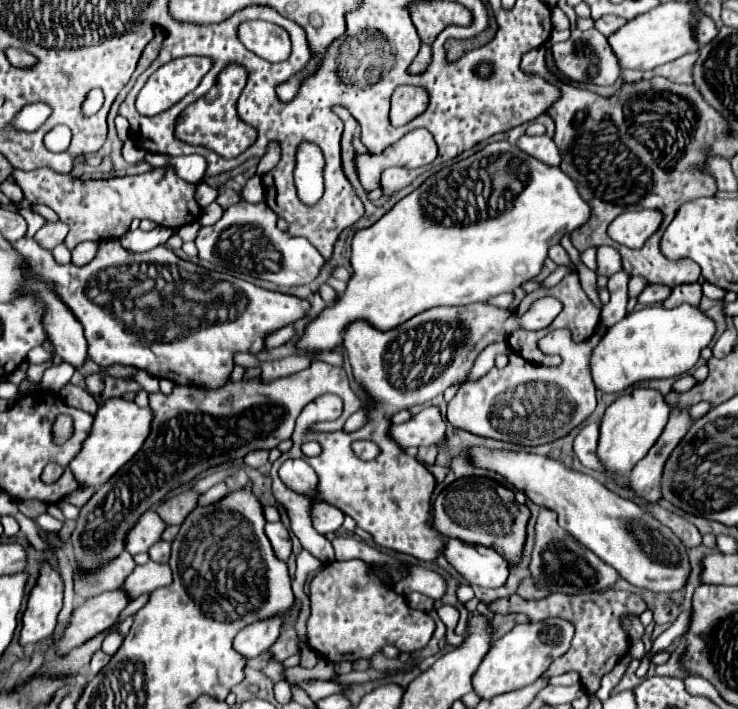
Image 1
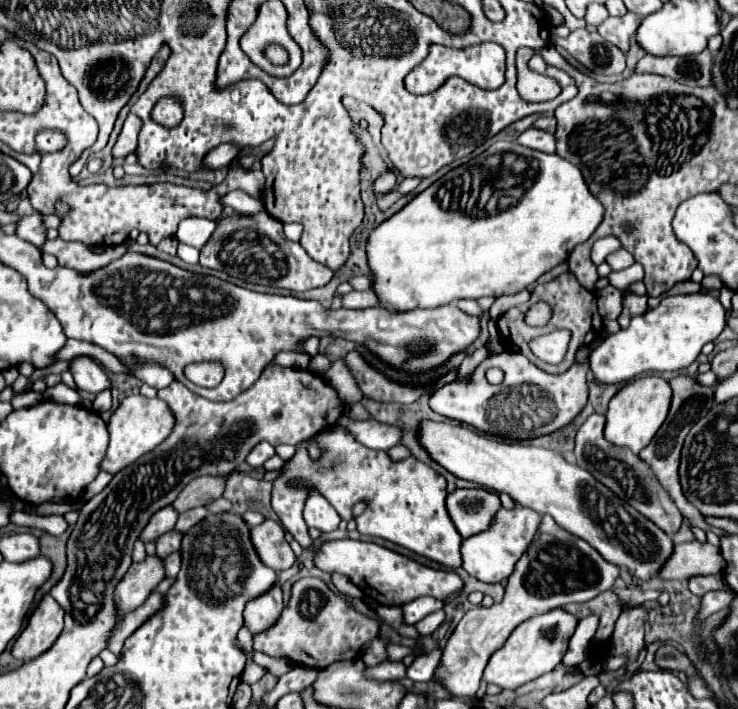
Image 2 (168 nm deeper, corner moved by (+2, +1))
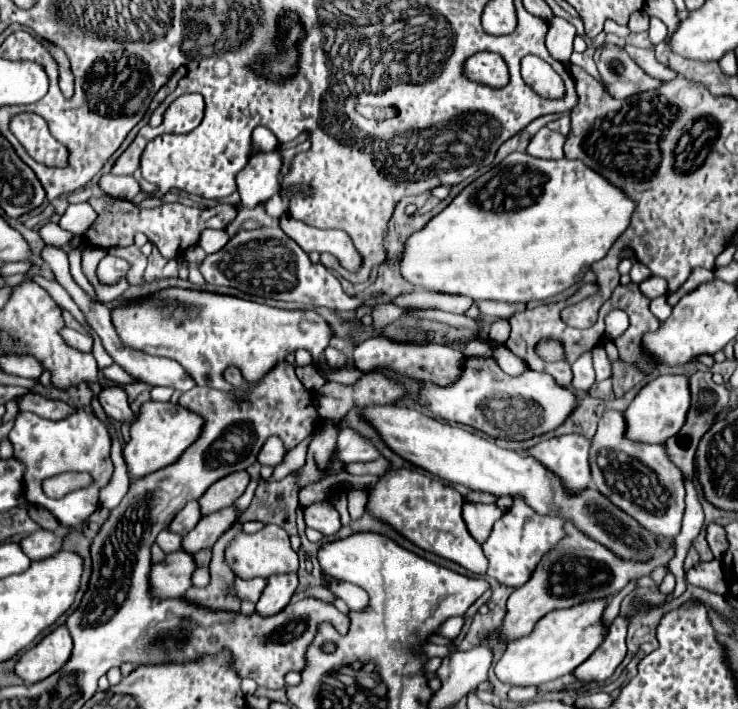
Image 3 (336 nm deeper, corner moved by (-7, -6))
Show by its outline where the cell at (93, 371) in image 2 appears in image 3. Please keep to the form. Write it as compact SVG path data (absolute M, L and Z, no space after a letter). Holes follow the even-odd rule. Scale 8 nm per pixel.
M104 388L98 394L98 400L106 412L108 418L112 418L118 424L132 424L134 422L134 414L128 406L128 398L126 392L122 388Z

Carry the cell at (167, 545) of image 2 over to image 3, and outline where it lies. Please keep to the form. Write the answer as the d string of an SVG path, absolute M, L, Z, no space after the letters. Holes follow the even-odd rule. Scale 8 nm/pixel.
M230 506L226 510L204 516L198 522L198 526L184 536L182 548L192 554L196 554L198 550L204 550L204 548L212 548L216 544L216 540L238 522L238 518L240 518L240 512L236 510L236 506Z

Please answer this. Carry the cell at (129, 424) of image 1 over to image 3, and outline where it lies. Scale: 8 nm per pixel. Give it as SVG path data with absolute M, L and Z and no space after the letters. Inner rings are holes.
M146 402L140 408L140 414L134 422L134 428L130 428L132 440L124 448L124 460L128 466L128 472L136 478L148 476L150 472L162 470L178 460L182 452L198 440L198 432L202 432L202 416L196 412L190 412L174 402Z

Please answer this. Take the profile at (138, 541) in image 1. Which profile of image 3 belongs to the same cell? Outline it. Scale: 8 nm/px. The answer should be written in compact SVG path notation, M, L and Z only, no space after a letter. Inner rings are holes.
M188 502L188 504L176 514L176 518L172 520L170 530L176 532L176 534L186 536L186 534L198 524L200 518L202 518L202 514L200 514L200 506L198 506L198 502Z

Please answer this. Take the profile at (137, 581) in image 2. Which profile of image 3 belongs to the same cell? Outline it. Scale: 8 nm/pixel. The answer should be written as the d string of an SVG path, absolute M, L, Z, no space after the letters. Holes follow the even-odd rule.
M186 550L170 552L162 562L152 566L150 582L152 582L154 596L160 596L160 598L178 598L178 596L182 596L192 586L192 574L194 574L196 568L198 566L194 564L194 556L190 552L186 552Z

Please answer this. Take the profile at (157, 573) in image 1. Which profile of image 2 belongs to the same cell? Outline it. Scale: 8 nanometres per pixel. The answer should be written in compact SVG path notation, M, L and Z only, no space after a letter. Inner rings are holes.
M171 553L169 557L163 559L163 565L165 565L165 577L167 579L175 579L175 575L179 573L179 565L181 565L181 557L179 553Z

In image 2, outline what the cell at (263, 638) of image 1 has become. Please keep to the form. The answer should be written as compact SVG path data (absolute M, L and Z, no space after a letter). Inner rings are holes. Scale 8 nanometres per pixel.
M275 585L269 593L247 603L243 611L245 627L251 631L251 635L263 633L265 629L269 629L269 625L273 625L273 621L277 621L277 617L281 617L283 607L285 605L281 599L281 587Z

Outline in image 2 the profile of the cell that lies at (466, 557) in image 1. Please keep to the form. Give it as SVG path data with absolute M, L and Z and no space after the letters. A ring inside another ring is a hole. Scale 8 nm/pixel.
M517 505L513 511L501 509L495 515L495 523L491 525L489 531L483 531L479 535L463 539L463 543L461 543L463 565L461 567L471 577L475 577L475 579L479 579L483 583L499 583L499 581L507 579L513 573L513 567L519 561L519 557L529 547L535 531L537 531L539 521L541 521L539 513L535 513L533 509L521 507L521 505Z

